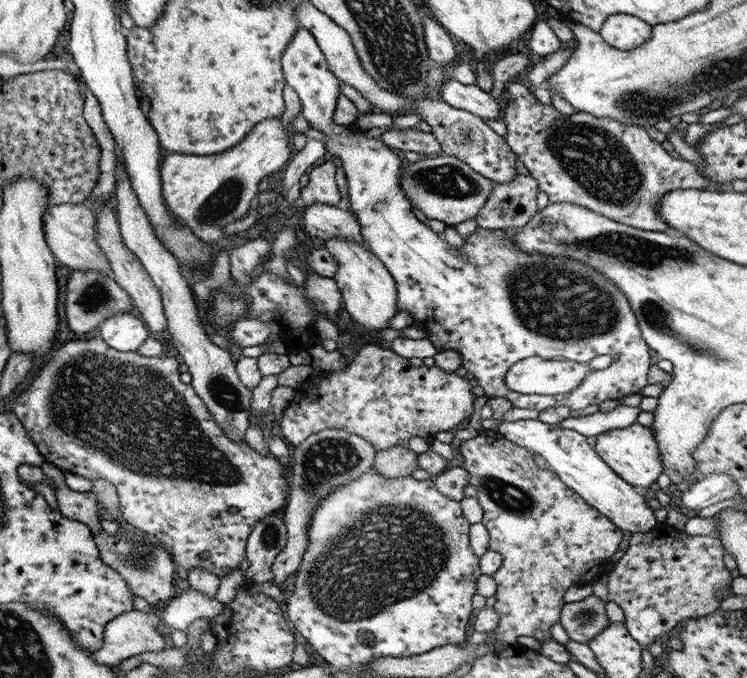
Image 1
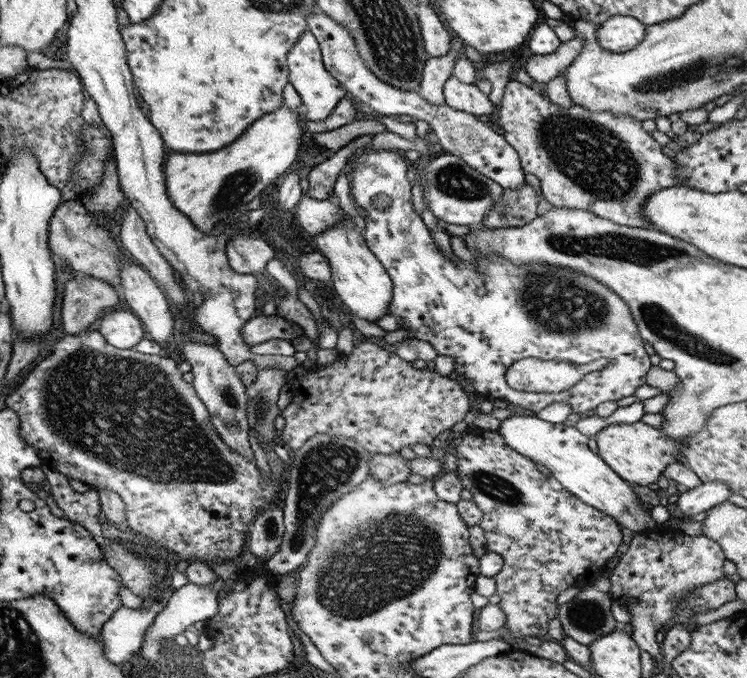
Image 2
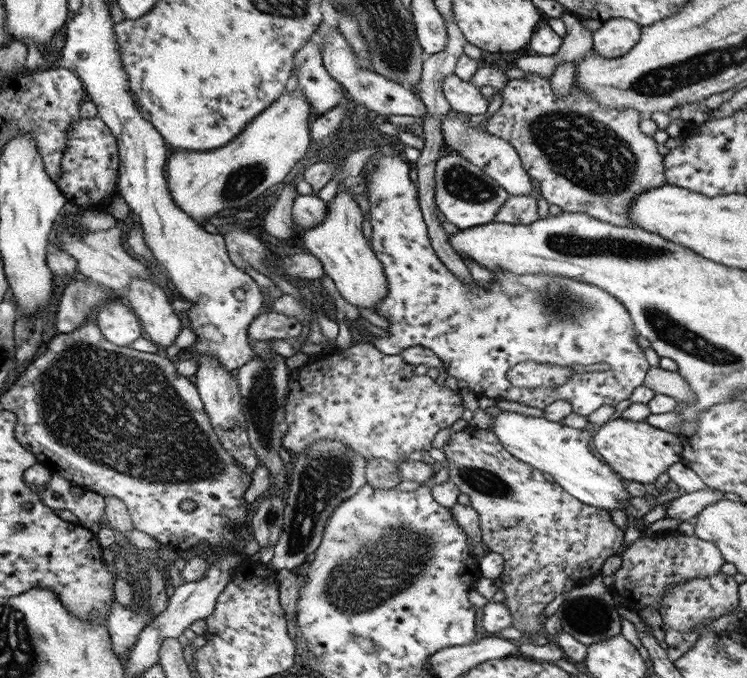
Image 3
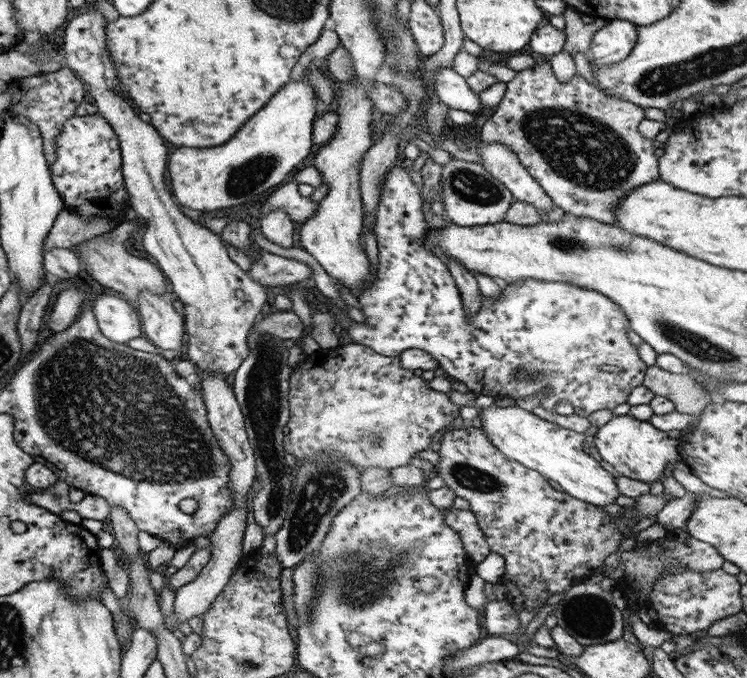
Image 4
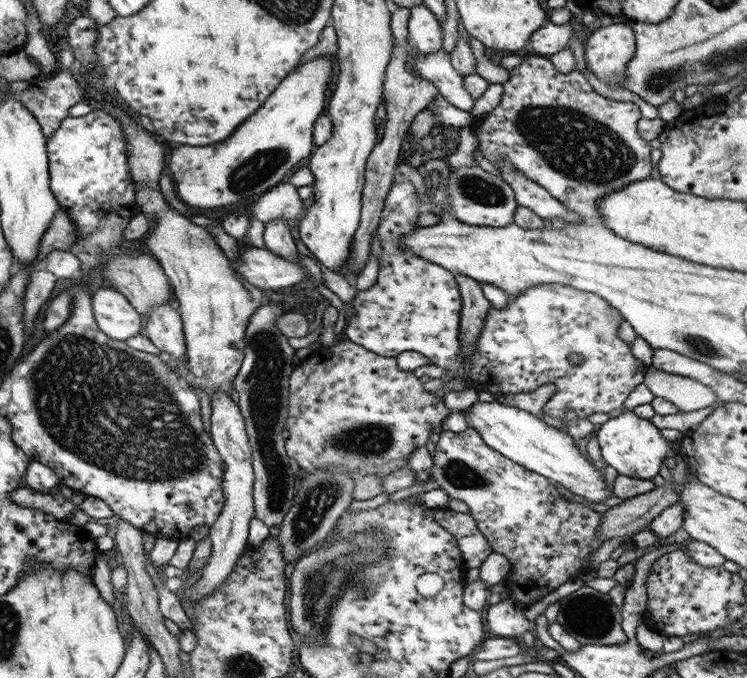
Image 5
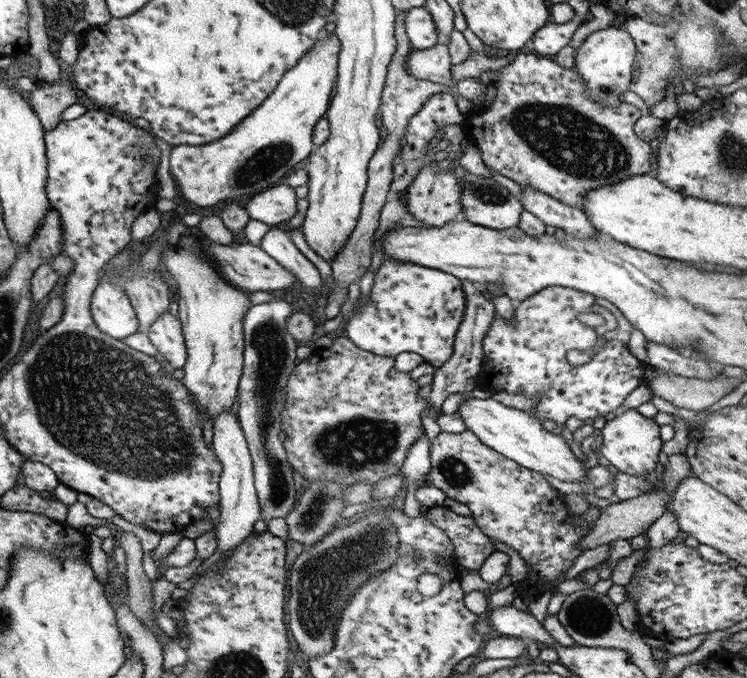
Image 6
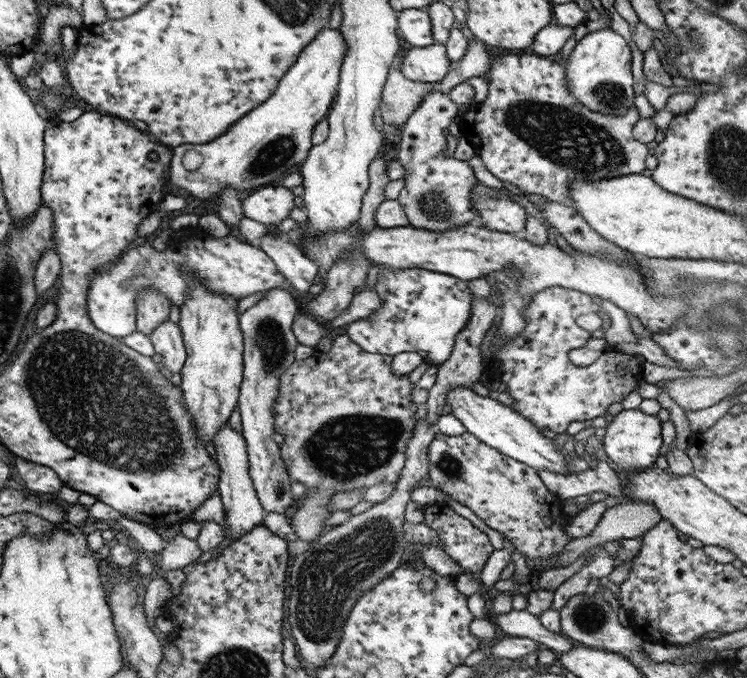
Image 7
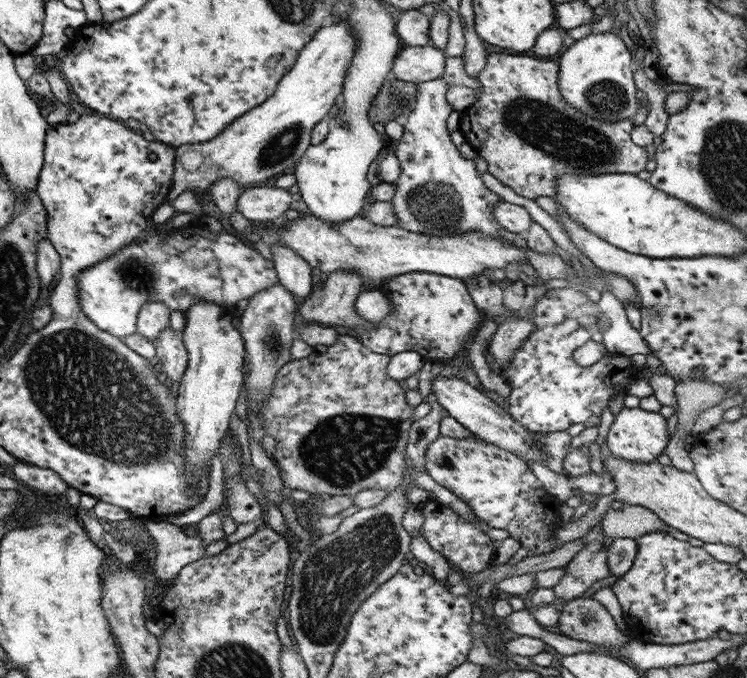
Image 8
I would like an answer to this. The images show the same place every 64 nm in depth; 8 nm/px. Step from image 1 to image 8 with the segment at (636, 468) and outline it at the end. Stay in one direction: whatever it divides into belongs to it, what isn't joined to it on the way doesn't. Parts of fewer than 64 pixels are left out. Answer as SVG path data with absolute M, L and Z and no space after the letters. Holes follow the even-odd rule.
M621 408L614 414L613 423L607 432L605 448L609 449L611 456L631 462L650 463L657 460L668 443L667 422L662 412L649 412L641 408Z

